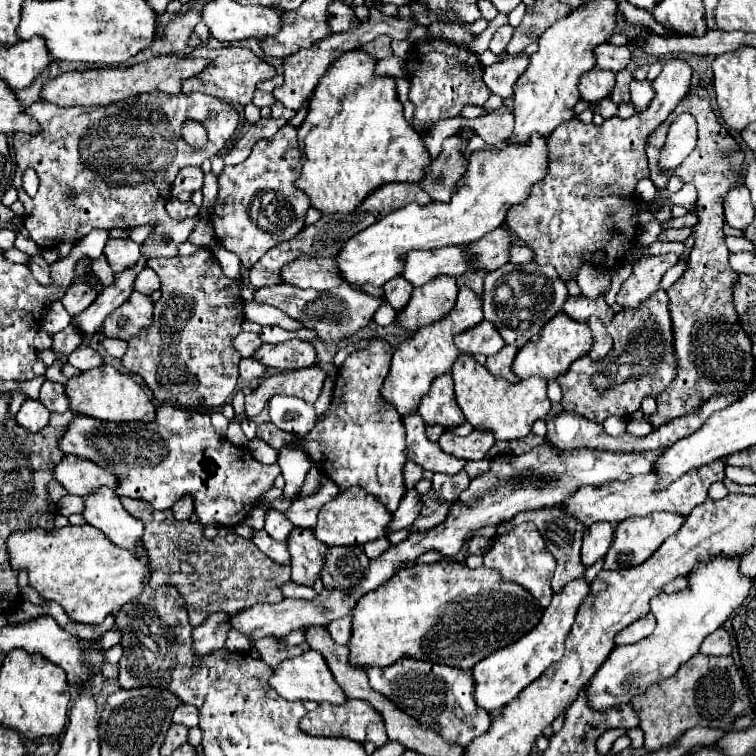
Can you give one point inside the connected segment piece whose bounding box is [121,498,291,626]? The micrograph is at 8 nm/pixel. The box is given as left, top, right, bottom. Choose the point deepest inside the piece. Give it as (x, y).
(229, 573)

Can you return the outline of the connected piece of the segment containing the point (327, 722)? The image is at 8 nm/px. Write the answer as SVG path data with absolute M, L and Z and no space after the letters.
M347 700L345 704L339 704L339 706L337 704L319 704L317 710L307 712L303 716L303 720L299 722L299 728L305 734L313 734L313 736L343 736L343 738L351 738L361 744L371 740L377 748L381 748L389 740L381 714L373 712L373 706L369 706L363 700Z

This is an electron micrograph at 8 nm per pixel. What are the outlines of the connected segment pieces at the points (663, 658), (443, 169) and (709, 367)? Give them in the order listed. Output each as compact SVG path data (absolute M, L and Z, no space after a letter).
M717 556L713 560L703 560L701 564L697 564L697 568L693 568L693 572L689 572L689 588L685 588L685 592L661 592L653 596L651 612L656 618L655 632L637 644L617 646L609 654L601 670L589 682L589 706L593 710L605 710L615 704L625 704L633 696L643 694L653 684L673 676L681 664L693 658L699 652L705 636L721 628L729 614L741 608L749 596L753 578L741 574L739 564L741 556Z
M451 136L443 142L443 152L429 164L419 184L433 200L449 202L457 182L467 172L467 164L467 144L463 144L459 136Z
M699 88L697 94L687 94L685 100L675 108L677 114L669 114L669 120L675 120L679 114L689 112L697 120L697 146L673 172L663 174L659 170L659 154L667 138L669 120L665 120L649 138L647 156L651 180L655 186L665 186L671 174L679 176L683 182L689 182L697 188L697 216L699 224L693 228L695 244L689 258L689 268L679 282L675 282L669 290L669 312L673 316L673 354L677 356L677 376L673 384L657 396L657 410L649 416L649 424L657 430L663 424L679 416L693 414L697 406L705 404L711 396L727 396L727 394L743 394L747 386L753 382L755 374L755 356L751 352L751 340L745 336L737 320L737 312L733 308L733 284L737 282L737 272L733 272L729 264L729 250L725 246L723 234L723 198L741 178L745 154L735 142L735 138L727 132L727 128L715 116L709 94L705 88Z

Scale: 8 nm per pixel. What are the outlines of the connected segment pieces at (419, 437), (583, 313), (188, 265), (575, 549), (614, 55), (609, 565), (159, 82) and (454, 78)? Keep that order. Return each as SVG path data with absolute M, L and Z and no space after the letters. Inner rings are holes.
M415 410L409 416L403 416L405 430L407 430L407 456L409 460L423 466L423 470L443 472L443 474L457 474L463 470L465 460L441 452L439 444L431 442L425 436L425 422L421 414Z
M569 296L567 302L565 302L565 306L563 306L563 312L565 312L567 316L571 316L573 320L577 320L577 322L587 322L591 316L597 316L597 318L603 320L605 326L607 326L607 324L613 320L613 316L615 316L615 312L611 310L611 306L607 306L605 298L587 300L585 296L577 296L577 298Z
M201 248L191 256L151 258L147 266L159 274L163 296L155 302L153 326L129 340L121 364L127 372L139 374L153 396L163 404L207 410L221 408L229 402L239 378L241 354L231 346L231 340L241 332L245 320L241 298L243 282L239 282L239 310L231 316L229 312L219 312L221 302L215 302L213 296L209 296L235 284L235 280L223 274L221 264L211 250ZM185 312L189 312L189 318L177 328L175 318L185 316Z
M541 508L527 512L529 520L539 528L545 546L557 560L555 576L551 580L553 592L559 592L569 580L581 576L585 566L581 564L581 536L585 526L565 516L561 508Z
M603 42L603 44L597 46L593 52L595 52L597 68L601 68L601 70L619 72L619 70L627 68L627 64L629 64L629 60L631 60L631 50L629 50L629 46L613 46L613 44L609 44L609 42Z
M653 512L653 516L643 516L643 518L627 518L619 522L615 530L615 540L605 554L605 570L621 570L621 568L631 568L637 564L643 564L671 534L675 534L683 526L685 518L675 512Z
M157 56L147 62L139 62L131 68L95 68L85 72L65 72L57 78L49 80L41 88L41 100L57 104L57 106L107 106L143 92L165 92L179 94L181 80L187 80L201 72L209 62L207 60L189 60L189 58L173 58L173 56Z
M433 38L425 42L415 42L405 60L405 68L411 82L409 100L415 106L413 126L418 132L422 132L428 122L459 116L465 104L483 106L491 96L489 88L485 88L483 78L479 74L481 62L475 56L475 52L471 52L467 46L459 46L445 40L433 40ZM459 70L465 74L453 74Z

